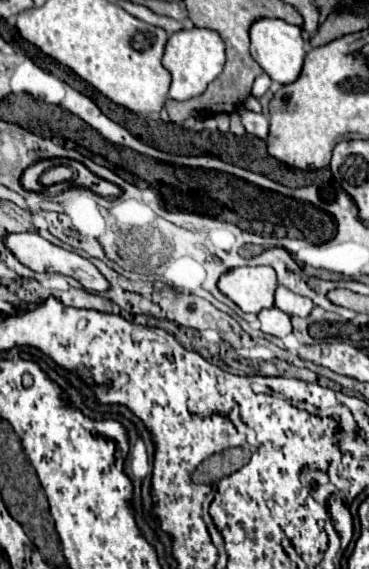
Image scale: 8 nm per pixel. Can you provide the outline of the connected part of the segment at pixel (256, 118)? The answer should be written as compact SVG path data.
M240 106L236 112L240 114L240 120L242 120L242 124L244 124L248 134L258 136L258 138L266 138L268 136L268 118L264 114L250 112L244 106Z

